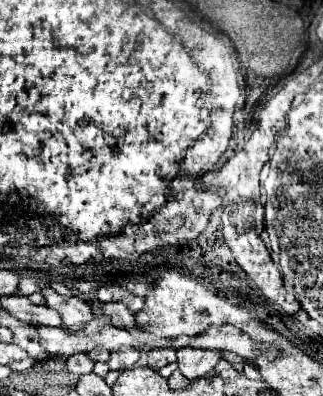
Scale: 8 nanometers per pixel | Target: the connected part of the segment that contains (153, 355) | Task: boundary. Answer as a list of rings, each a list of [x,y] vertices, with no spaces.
[[[154,348],[154,350],[148,352],[148,366],[152,370],[158,370],[164,364],[174,362],[174,360],[176,360],[176,350],[174,348]]]

